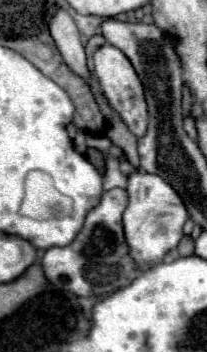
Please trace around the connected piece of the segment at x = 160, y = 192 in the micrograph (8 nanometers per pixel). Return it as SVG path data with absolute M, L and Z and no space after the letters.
M135 172L129 176L127 184L129 192L129 206L123 214L123 226L125 226L125 238L131 248L131 256L141 266L153 266L163 260L163 256L177 248L181 236L183 236L183 224L187 220L187 208L183 206L183 200L163 178L157 174L147 172Z

